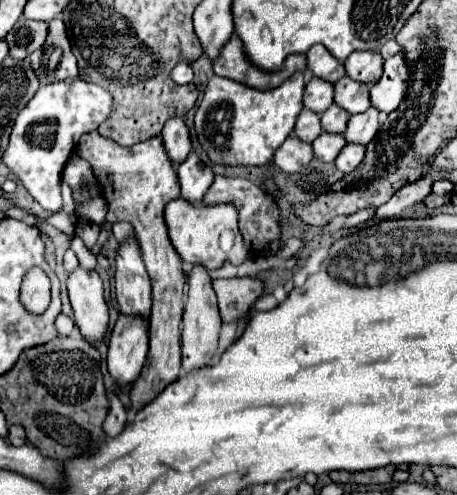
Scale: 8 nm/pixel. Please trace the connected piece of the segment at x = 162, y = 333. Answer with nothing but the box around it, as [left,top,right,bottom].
[79,131,183,407]

